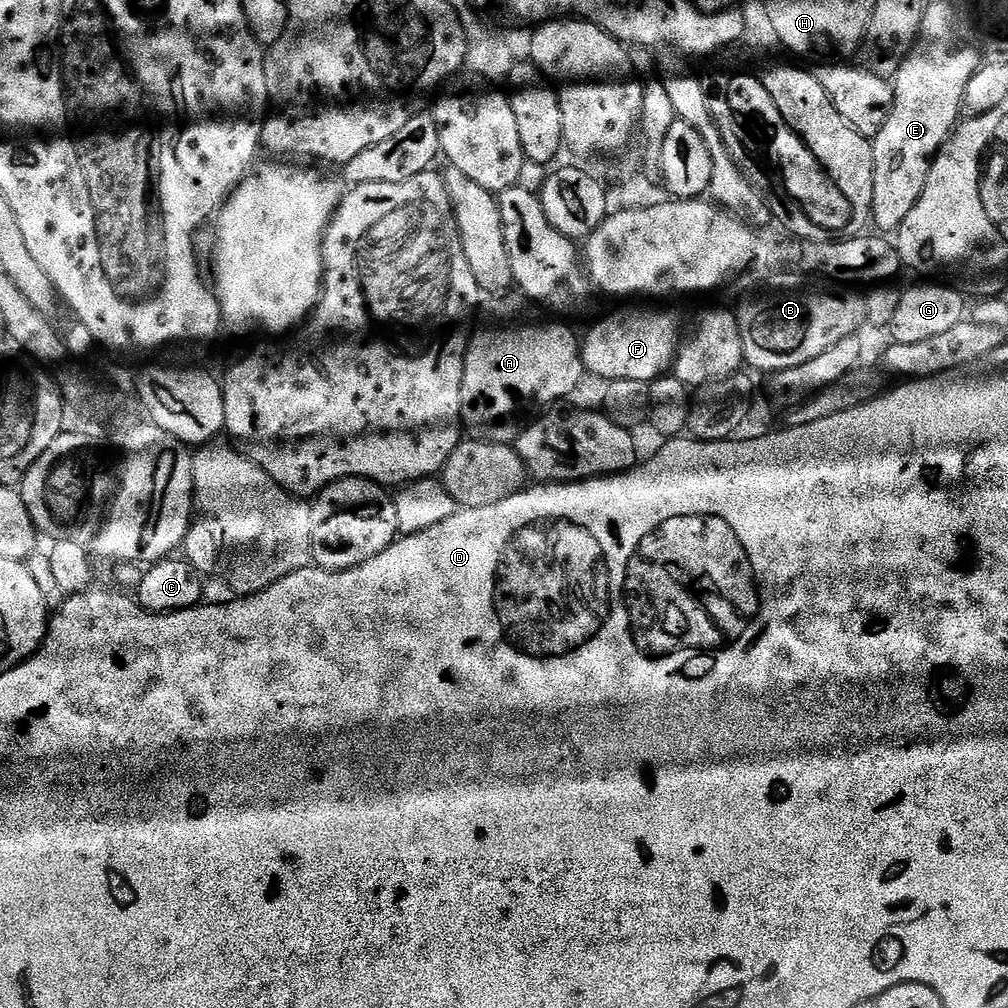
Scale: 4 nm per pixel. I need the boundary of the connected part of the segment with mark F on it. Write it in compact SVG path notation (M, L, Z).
M616 312L605 320L600 320L585 336L582 336L580 356L589 373L601 376L604 382L613 380L643 380L651 382L671 369L676 350L682 343L680 324L668 312Z

